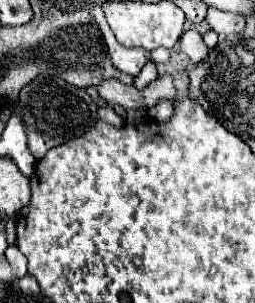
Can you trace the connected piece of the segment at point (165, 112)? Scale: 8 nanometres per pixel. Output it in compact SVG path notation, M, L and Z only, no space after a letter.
M159 100L159 102L149 110L149 116L151 116L153 120L167 122L167 118L171 118L171 112L173 112L173 102L171 102L171 100Z

